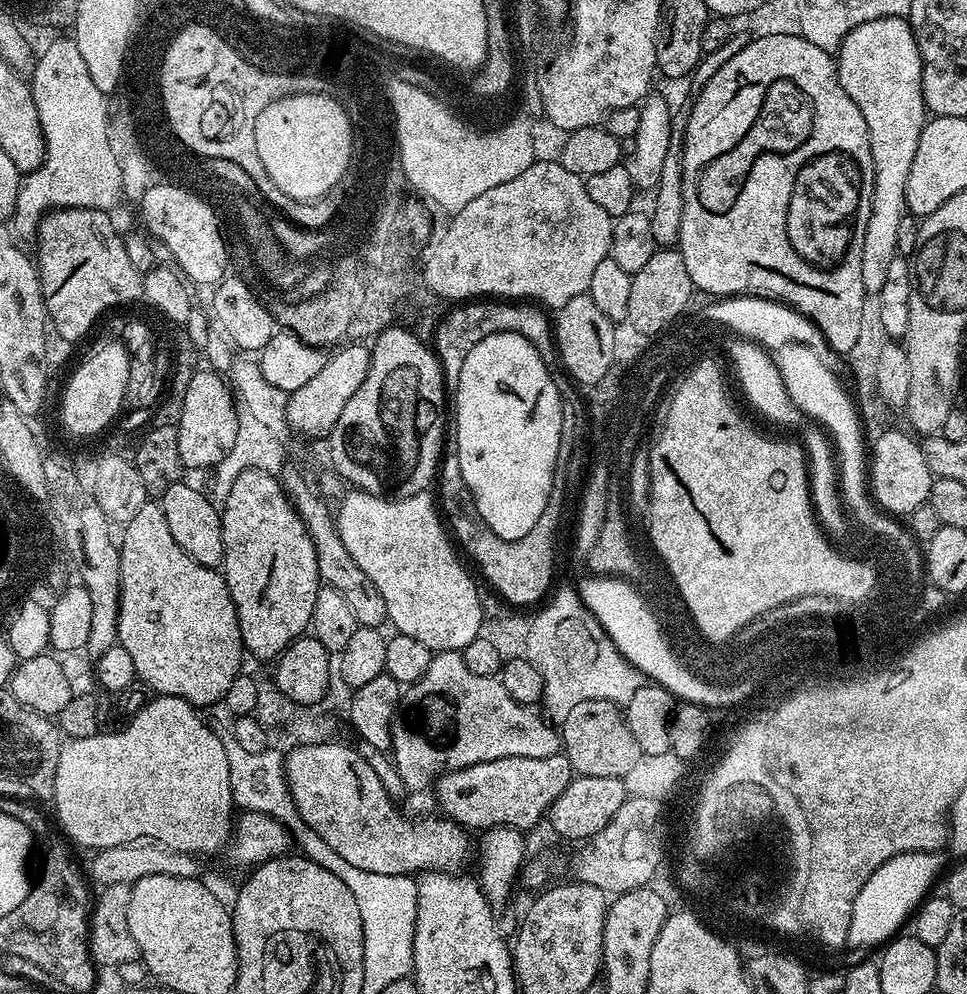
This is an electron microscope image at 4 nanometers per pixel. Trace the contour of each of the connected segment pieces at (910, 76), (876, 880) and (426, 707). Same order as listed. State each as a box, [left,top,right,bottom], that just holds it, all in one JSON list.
[[834,16,926,296],[847,850,948,948],[390,652,562,793]]

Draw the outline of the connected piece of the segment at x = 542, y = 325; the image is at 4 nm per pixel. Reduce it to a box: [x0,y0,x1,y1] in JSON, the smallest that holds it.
[434,302,558,394]

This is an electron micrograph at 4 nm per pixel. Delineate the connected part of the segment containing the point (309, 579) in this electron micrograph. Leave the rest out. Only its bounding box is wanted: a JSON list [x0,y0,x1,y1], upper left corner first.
[220,468,322,661]

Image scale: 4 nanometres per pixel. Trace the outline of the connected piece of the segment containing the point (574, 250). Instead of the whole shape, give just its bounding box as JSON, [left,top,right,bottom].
[423,158,614,310]

